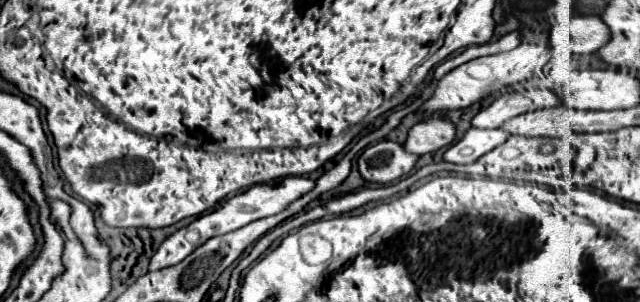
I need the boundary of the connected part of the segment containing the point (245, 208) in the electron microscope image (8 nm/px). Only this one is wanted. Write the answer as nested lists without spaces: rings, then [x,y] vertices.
[[[288,177],[288,179],[282,179],[278,183],[272,183],[272,185],[260,185],[260,187],[250,187],[248,191],[240,193],[240,195],[234,195],[230,197],[228,201],[224,201],[218,209],[202,215],[200,219],[196,219],[194,223],[190,223],[188,227],[176,231],[174,235],[170,235],[160,247],[158,251],[154,253],[154,257],[150,259],[150,271],[158,271],[158,269],[164,269],[164,267],[170,267],[170,265],[176,265],[180,263],[182,259],[186,259],[194,249],[198,249],[202,243],[206,243],[208,239],[216,237],[216,235],[224,235],[224,233],[230,233],[230,231],[236,231],[256,219],[264,219],[264,217],[270,217],[270,215],[276,215],[280,213],[282,209],[286,209],[294,199],[302,197],[304,193],[308,193],[310,189],[314,187],[314,181],[308,179],[308,177]]]

